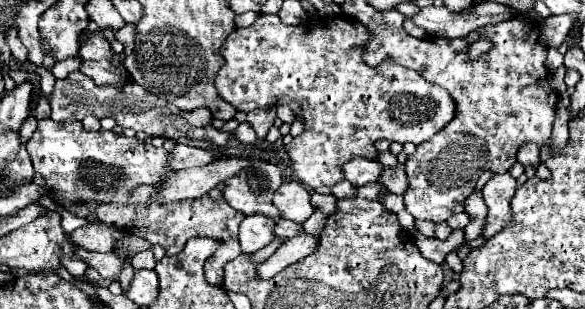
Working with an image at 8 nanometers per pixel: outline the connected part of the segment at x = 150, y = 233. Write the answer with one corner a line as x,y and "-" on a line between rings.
44,118
38,120
38,128
28,140
26,150
32,158
34,170
46,180
46,186
58,192
56,204
76,216
86,216
90,208
82,208
74,204
74,200
98,200
94,212
98,212
100,222
118,226
150,244
160,244
166,250
166,256
178,256
186,240
194,236
222,240
224,244
204,264
206,282
212,286
222,286
224,264
242,254
238,244
238,226
244,220
244,214
230,208
218,188
198,200
180,200
174,204
158,204
158,200
150,200
150,204
126,204
134,188
144,184
162,184
162,180
166,180
170,166
168,150
164,148
154,148
150,142
126,138
120,132
88,132
78,120
54,122
52,118

